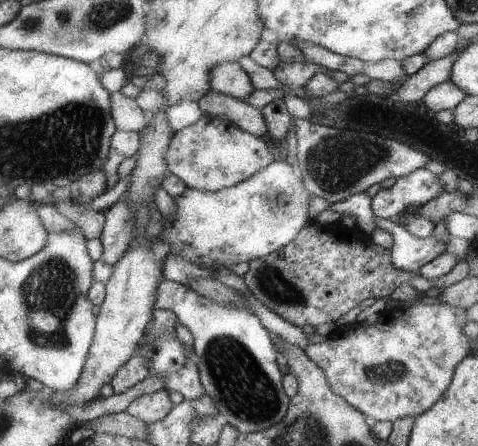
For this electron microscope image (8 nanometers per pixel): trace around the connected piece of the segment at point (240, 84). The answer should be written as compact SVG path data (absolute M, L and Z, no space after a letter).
M223 62L215 66L211 70L211 86L217 92L239 100L247 100L256 89L251 76L239 62Z

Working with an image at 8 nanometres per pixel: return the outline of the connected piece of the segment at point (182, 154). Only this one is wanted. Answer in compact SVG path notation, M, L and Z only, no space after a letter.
M207 114L199 122L175 131L165 156L172 174L184 180L188 188L203 191L235 186L275 162L263 137L244 131L231 119Z

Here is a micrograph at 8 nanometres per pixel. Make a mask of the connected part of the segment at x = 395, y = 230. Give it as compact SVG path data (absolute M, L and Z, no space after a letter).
M377 218L377 227L390 233L393 237L391 257L397 270L416 272L443 254L450 238L439 240L435 234L430 238L417 238L405 226L395 224L394 220Z

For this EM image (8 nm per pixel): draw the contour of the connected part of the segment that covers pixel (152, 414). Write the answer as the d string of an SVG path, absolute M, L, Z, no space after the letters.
M165 388L135 398L126 408L126 411L131 416L144 420L149 425L165 419L165 416L173 410L173 407L174 404L171 402L171 394Z

